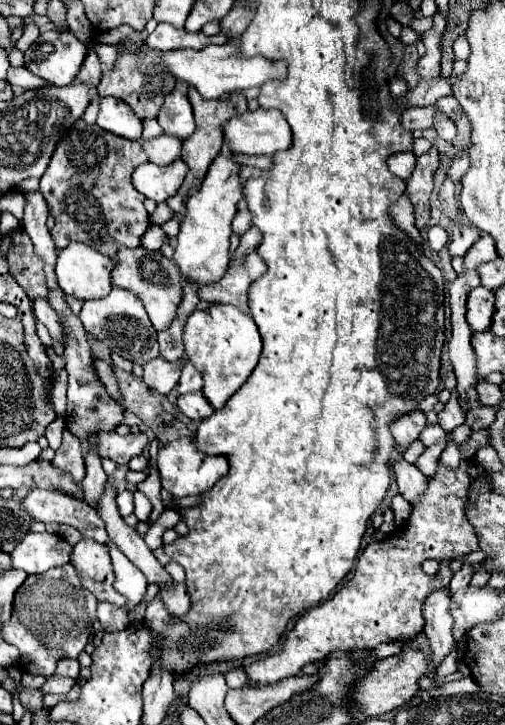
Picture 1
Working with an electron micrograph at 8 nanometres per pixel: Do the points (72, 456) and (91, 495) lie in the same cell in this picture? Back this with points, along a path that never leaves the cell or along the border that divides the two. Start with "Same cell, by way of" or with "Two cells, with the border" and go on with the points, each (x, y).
Two cells, with the border (81, 486), (86, 474), (86, 453)

